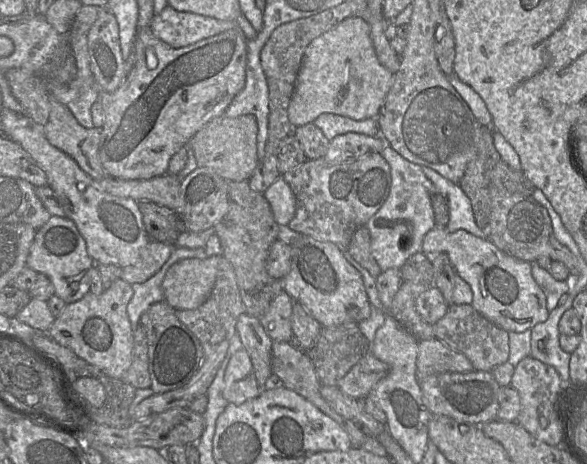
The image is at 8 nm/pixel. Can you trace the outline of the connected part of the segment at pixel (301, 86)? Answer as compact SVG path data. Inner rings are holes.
M361 17L346 18L324 32L307 46L288 106L293 128L313 123L323 113L337 114L353 120L376 119L393 84L394 74L379 62L370 37L370 26Z

